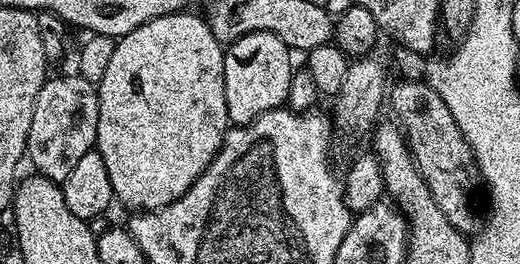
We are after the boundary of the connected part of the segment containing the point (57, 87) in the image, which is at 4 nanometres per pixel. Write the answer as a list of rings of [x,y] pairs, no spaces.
[[[80,74],[46,79],[35,98],[35,114],[31,114],[31,130],[27,138],[28,163],[33,163],[40,175],[56,184],[65,183],[67,174],[83,159],[83,154],[94,151],[99,126],[99,98],[97,85]]]

